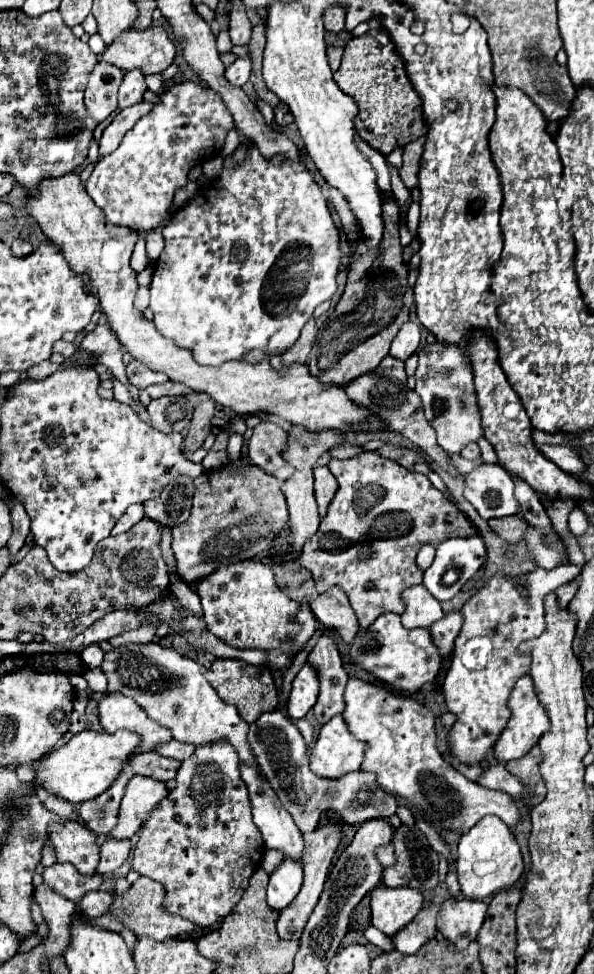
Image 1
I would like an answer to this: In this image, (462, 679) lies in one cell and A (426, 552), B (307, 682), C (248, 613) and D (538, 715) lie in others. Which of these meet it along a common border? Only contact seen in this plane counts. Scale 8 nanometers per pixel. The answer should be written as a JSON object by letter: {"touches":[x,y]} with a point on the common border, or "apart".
{"A":"apart","B":"apart","C":"apart","D":{"touches":[508,708]}}

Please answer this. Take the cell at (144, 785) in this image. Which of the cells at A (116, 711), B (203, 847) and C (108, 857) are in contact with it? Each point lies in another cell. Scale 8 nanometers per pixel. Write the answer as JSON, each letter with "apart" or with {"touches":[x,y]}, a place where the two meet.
{"A":"apart","B":{"touches":[152,809]},"C":{"touches":[114,838]}}

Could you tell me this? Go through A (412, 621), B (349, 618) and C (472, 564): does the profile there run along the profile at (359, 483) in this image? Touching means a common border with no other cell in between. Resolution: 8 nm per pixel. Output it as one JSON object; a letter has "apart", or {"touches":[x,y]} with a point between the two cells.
{"A":{"touches":[401,594]},"B":{"touches":[348,600]},"C":{"touches":[456,537]}}

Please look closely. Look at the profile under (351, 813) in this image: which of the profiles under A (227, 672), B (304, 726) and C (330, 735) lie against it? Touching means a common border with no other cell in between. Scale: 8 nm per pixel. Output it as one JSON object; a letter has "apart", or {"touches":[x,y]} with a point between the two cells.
{"A":{"touches":[261,714]},"B":{"touches":[300,734]},"C":{"touches":[326,777]}}

